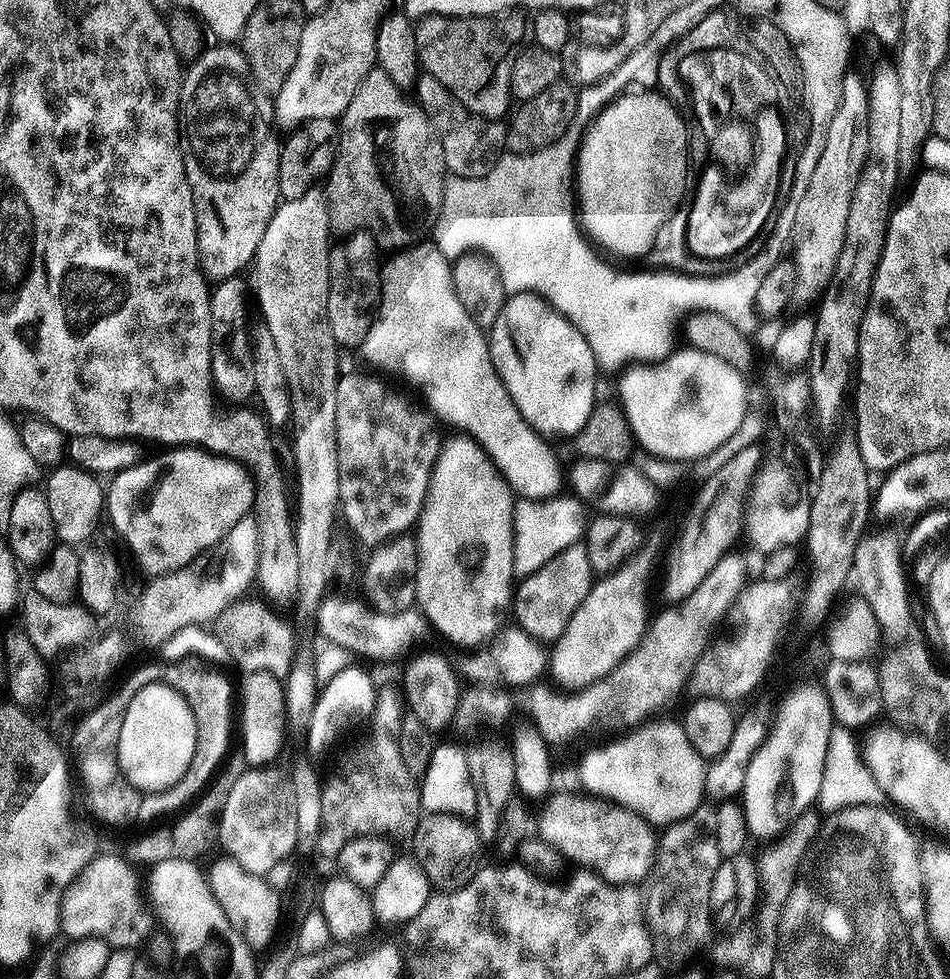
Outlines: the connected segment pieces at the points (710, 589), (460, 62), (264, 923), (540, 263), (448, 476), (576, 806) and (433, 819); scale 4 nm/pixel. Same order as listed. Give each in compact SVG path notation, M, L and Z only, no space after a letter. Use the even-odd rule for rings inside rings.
M729 551L720 559L718 566L714 566L714 570L702 578L699 586L685 600L665 607L665 612L657 616L655 613L643 640L610 674L579 690L551 692L548 688L538 688L540 686L531 689L533 692L528 696L528 712L532 715L531 723L545 745L568 744L575 736L590 731L599 720L640 726L656 714L651 712L667 706L672 692L689 683L698 658L710 643L712 628L722 624L749 583L748 564L743 554L736 551Z
M509 10L499 16L421 16L415 21L414 31L419 67L438 78L465 110L489 122L503 121L509 115L514 97L506 61L529 35L530 20L523 11Z
M223 858L216 860L206 868L206 881L212 889L218 906L230 918L230 926L253 950L264 948L276 936L276 927L280 924L281 893L272 889L263 875L248 872L237 860Z
M674 10L674 14L670 14L670 18L662 22L664 28L660 40L652 36L635 54L628 56L626 62L618 66L618 70L614 70L608 76L601 76L597 84L583 85L576 97L576 109L570 126L562 134L562 138L555 140L550 147L543 148L540 152L505 155L505 160L497 159L485 176L475 176L469 180L452 178L444 186L442 206L434 229L434 243L440 253L450 262L465 254L483 254L489 260L493 260L497 270L500 271L505 293L533 292L536 296L542 297L554 310L561 312L584 335L601 369L620 367L623 369L629 362L663 360L669 355L668 342L675 330L677 333L678 321L693 312L713 312L721 315L741 333L751 334L750 332L756 328L756 320L758 321L756 311L758 286L762 286L762 278L770 274L770 270L786 252L785 225L783 228L782 225L773 223L767 233L769 236L764 248L758 249L741 268L736 268L733 272L724 272L721 276L687 275L676 270L615 272L606 261L596 257L597 249L586 239L578 223L578 216L574 211L574 165L585 128L607 104L611 104L629 86L635 85L632 83L648 67L651 69L676 41L682 39L690 30L694 30L694 26L698 26L698 22L702 22L702 18L706 17L706 13L698 14L698 10L696 12Z
M452 434L456 436L452 436L443 441L440 453L438 454L438 458L436 459L436 465L434 466L434 470L432 471L432 477L430 478L430 486L428 487L428 496L424 499L424 508L420 511L420 519L414 529L414 539L416 542L416 553L418 554L418 566L416 567L416 604L418 605L419 611L423 613L424 617L431 624L431 627L437 628L438 631L441 632L442 635L445 636L446 639L449 640L452 644L457 644L460 648L472 648L468 650L476 650L479 644L484 644L488 639L491 638L492 635L499 633L502 628L502 623L500 624L500 611L503 610L504 607L511 605L514 600L514 579L512 580L512 576L514 577L514 569L512 567L512 510L514 507L514 493L511 488L509 488L507 482L504 481L503 476L500 475L499 468L496 467L496 463L488 457L483 448L480 447L479 444L476 443L475 440L472 439L471 436L467 434Z
M565 791L549 795L543 805L544 813L540 818L538 816L538 836L540 832L544 839L541 841L547 847L555 848L565 861L573 860L576 866L595 872L609 884L632 886L637 883L635 880L643 881L656 861L657 829L638 812L632 812L610 799Z
M429 812L421 815L420 822L410 837L410 843L412 843L411 851L417 862L422 866L422 870L426 870L426 878L432 883L433 889L440 892L456 892L462 886L466 886L466 882L475 878L482 864L480 861L480 847L482 847L480 835L475 823L463 816L455 816L449 812Z

